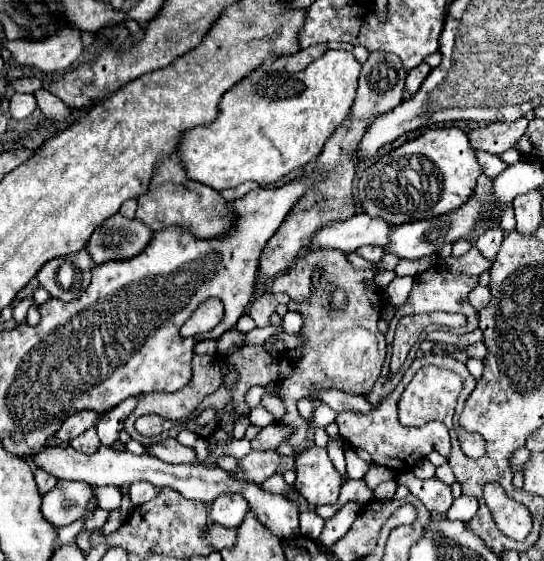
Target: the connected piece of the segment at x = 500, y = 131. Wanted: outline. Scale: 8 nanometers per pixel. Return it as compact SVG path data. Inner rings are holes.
M520 118L516 122L492 122L488 126L472 130L468 136L472 148L488 154L502 154L518 144L518 140L526 132L526 126L528 126L526 118Z

